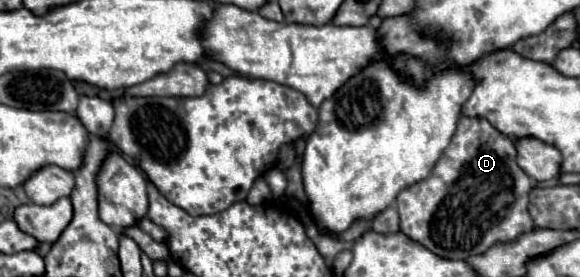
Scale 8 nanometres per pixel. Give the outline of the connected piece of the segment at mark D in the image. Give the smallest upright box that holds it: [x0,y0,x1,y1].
[398,116,534,260]

